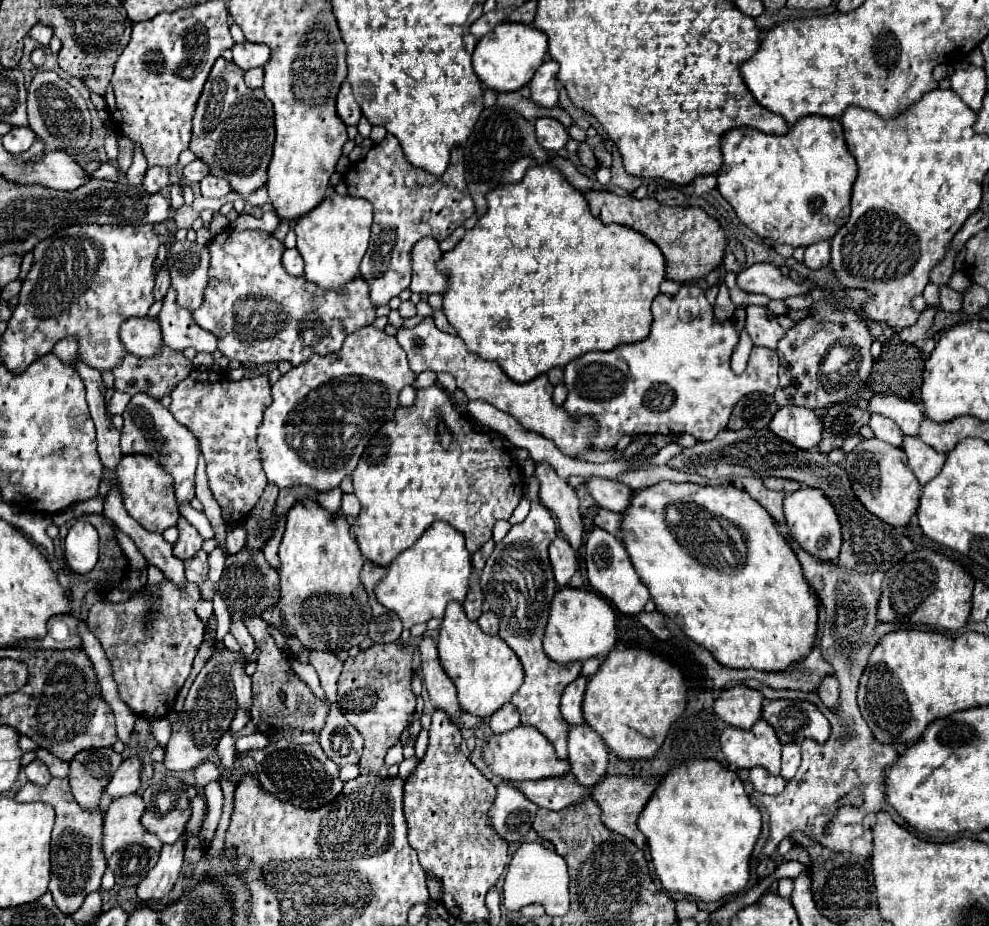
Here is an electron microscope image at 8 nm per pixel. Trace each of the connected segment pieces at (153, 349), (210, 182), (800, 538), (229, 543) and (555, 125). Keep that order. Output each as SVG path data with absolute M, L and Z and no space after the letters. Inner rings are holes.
M134 317L124 321L120 327L120 339L128 353L138 357L154 357L154 353L158 353L158 349L164 345L162 327L150 317Z
M204 177L200 181L200 191L204 197L212 197L212 199L220 199L220 197L226 197L232 189L230 189L230 183L226 179L220 179L220 177Z
M804 487L796 493L786 495L784 499L784 515L786 515L786 523L790 527L790 533L794 537L794 541L812 557L818 557L820 561L836 561L838 553L840 553L840 545L842 545L842 535L840 535L840 525L838 525L838 517L834 507L830 505L830 501L826 497L822 497L822 493L818 489L810 489Z
M230 525L226 535L226 549L230 555L242 551L246 547L246 529L242 525Z
M552 117L536 119L536 137L538 145L542 145L548 151L560 151L570 141L566 127Z

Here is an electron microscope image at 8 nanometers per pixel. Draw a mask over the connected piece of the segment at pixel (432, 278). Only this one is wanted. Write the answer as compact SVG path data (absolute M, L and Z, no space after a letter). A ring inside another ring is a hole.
M424 237L414 245L412 251L412 283L410 291L418 293L442 293L446 289L444 275L436 269L436 261L440 259L442 251L434 237Z

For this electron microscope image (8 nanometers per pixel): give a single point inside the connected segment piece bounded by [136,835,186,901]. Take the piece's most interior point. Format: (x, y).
(159, 881)

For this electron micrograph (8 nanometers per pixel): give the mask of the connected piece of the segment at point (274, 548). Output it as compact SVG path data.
M280 515L278 517L278 523L276 523L276 529L274 529L274 535L270 537L270 541L264 545L264 549L262 549L262 553L264 553L264 557L266 557L266 561L270 563L270 565L274 565L274 569L278 569L278 545L280 545L280 539L282 539L282 535L284 535L284 523L286 521L286 515Z

